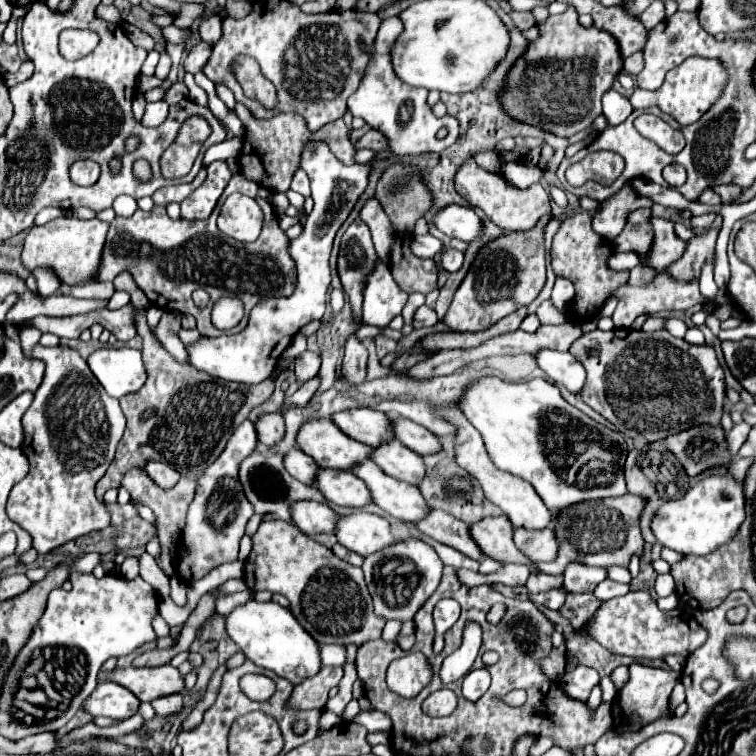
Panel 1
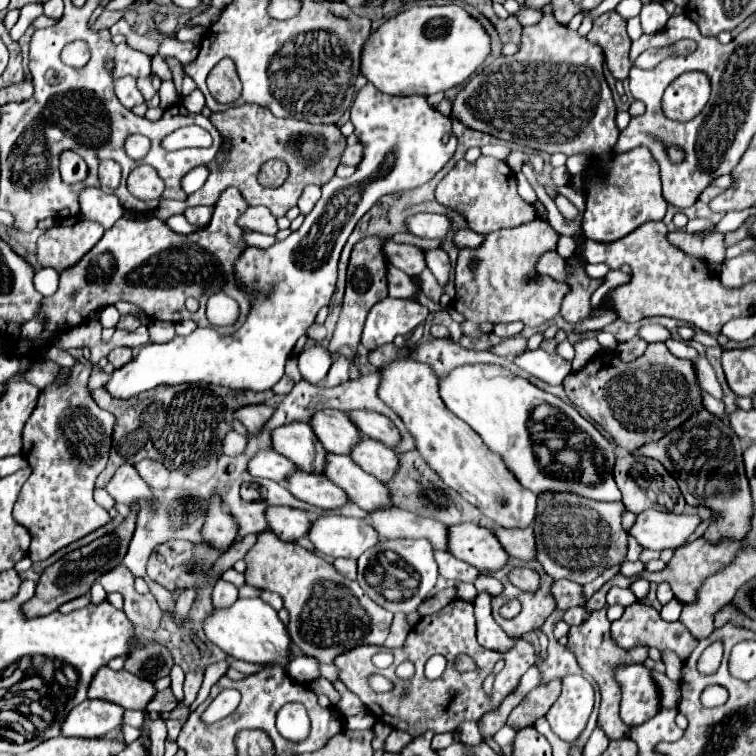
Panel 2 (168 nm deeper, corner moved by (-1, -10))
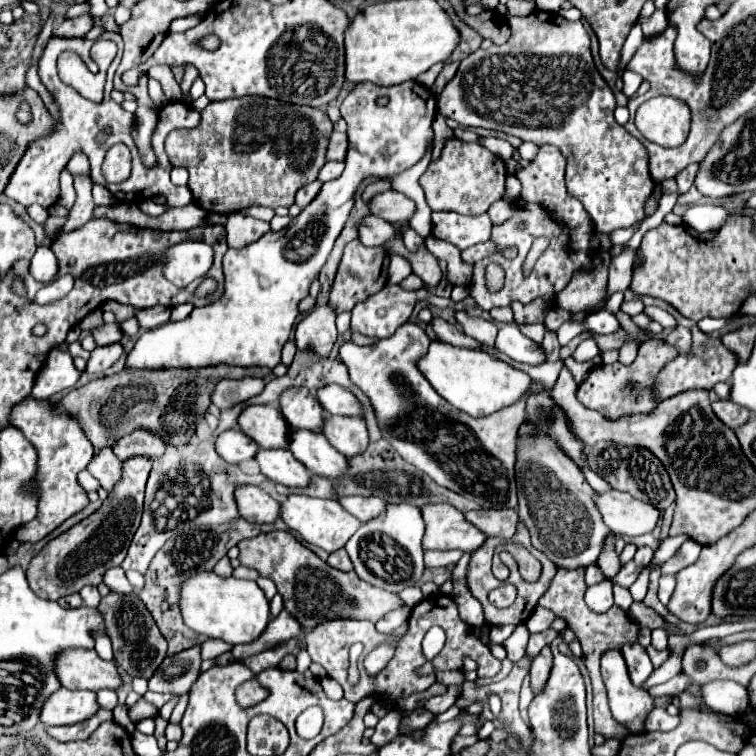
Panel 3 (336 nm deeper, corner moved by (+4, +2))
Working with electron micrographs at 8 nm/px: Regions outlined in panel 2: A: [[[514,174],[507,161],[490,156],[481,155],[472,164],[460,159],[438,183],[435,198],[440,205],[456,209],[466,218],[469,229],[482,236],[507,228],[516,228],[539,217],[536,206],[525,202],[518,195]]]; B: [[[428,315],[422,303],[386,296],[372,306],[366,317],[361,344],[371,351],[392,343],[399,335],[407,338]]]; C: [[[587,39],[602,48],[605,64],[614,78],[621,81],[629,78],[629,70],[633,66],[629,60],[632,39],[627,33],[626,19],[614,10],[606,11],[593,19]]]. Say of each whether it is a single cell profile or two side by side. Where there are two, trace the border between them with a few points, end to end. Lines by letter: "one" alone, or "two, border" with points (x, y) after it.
A: one
B: one
C: one

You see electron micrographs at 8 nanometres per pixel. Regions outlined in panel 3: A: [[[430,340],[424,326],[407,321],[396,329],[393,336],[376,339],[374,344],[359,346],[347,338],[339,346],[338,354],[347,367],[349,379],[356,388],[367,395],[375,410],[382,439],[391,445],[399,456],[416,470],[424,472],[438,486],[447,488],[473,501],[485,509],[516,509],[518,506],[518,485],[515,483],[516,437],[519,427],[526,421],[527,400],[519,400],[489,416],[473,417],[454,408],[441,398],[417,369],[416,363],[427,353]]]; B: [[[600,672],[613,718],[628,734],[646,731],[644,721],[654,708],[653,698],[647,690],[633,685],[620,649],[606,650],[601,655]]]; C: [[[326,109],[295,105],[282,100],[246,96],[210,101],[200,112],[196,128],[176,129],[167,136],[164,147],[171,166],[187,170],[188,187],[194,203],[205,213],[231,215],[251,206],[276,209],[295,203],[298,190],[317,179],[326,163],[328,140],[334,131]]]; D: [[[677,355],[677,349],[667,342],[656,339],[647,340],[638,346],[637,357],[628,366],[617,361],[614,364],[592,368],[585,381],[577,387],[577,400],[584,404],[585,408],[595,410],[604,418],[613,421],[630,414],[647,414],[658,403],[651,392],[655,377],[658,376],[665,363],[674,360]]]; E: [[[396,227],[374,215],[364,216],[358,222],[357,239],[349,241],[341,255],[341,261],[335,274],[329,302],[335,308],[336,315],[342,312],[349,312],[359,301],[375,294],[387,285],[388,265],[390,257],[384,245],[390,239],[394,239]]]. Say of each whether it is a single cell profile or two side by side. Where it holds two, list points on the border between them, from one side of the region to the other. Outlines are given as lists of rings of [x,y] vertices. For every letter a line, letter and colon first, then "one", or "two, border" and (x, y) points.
A: one
B: one
C: one
D: one
E: two, border (357, 239), (368, 246), (383, 247)

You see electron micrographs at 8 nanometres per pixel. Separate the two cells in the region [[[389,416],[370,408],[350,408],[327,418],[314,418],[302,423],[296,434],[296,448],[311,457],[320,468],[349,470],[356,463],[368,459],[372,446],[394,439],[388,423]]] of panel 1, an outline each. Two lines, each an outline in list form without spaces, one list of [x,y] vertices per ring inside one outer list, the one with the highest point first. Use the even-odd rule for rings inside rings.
[[[350,408],[336,412],[330,419],[339,427],[340,433],[367,446],[393,440],[389,427],[389,414],[370,408]]]
[[[330,417],[303,422],[296,434],[296,448],[311,457],[318,467],[337,470],[349,470],[356,463],[368,459],[372,451],[371,446],[363,445],[340,433],[339,427],[335,426]]]

